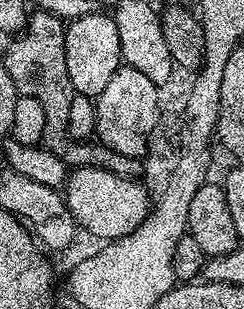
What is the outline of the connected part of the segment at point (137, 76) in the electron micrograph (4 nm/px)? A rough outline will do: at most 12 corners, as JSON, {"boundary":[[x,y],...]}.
{"boundary":[[125,64],[94,103],[97,141],[145,159],[159,83]]}

